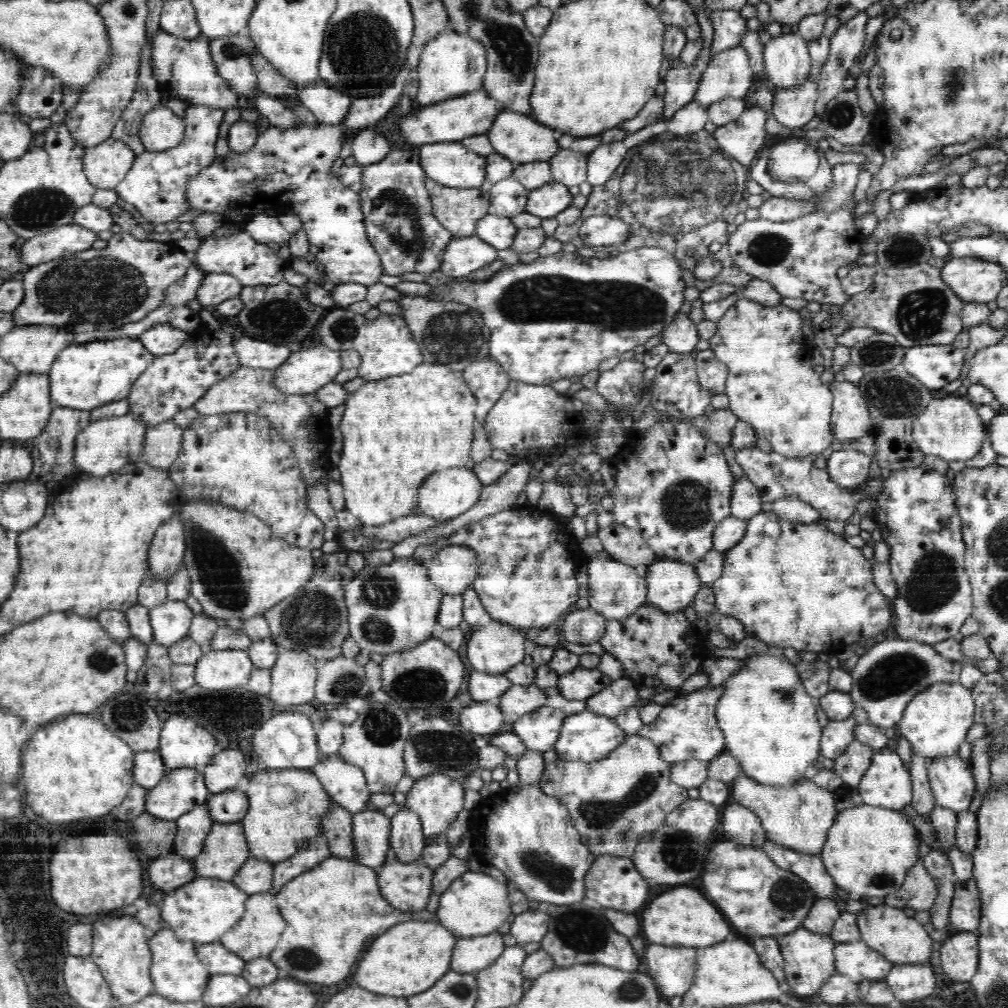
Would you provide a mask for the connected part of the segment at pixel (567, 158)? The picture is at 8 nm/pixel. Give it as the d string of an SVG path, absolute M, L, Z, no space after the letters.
M560 149L550 160L553 182L572 188L584 184L588 178L588 157L572 150Z

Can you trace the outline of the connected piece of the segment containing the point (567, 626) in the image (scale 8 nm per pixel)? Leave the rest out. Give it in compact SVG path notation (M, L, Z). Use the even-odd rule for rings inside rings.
M586 604L566 614L562 620L564 638L570 644L594 644L600 642L606 630L606 619Z

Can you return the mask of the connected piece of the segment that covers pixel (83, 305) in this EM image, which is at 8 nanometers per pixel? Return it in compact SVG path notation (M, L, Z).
M119 231L108 241L106 248L92 249L70 257L60 257L33 266L24 274L24 300L12 312L14 322L22 326L62 326L62 330L84 334L95 329L112 328L120 330L124 326L144 320L154 310L164 305L170 286L184 276L189 260L186 252L176 250L166 242L140 240L130 231Z

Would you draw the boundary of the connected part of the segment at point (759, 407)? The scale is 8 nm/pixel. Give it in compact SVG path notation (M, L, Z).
M739 295L717 321L717 332L709 340L710 348L730 371L726 391L730 400L730 411L746 422L759 439L770 442L773 452L785 458L817 457L835 443L832 431L833 395L829 385L821 383L814 372L811 352L801 331L798 312L786 306L766 308L757 302Z

